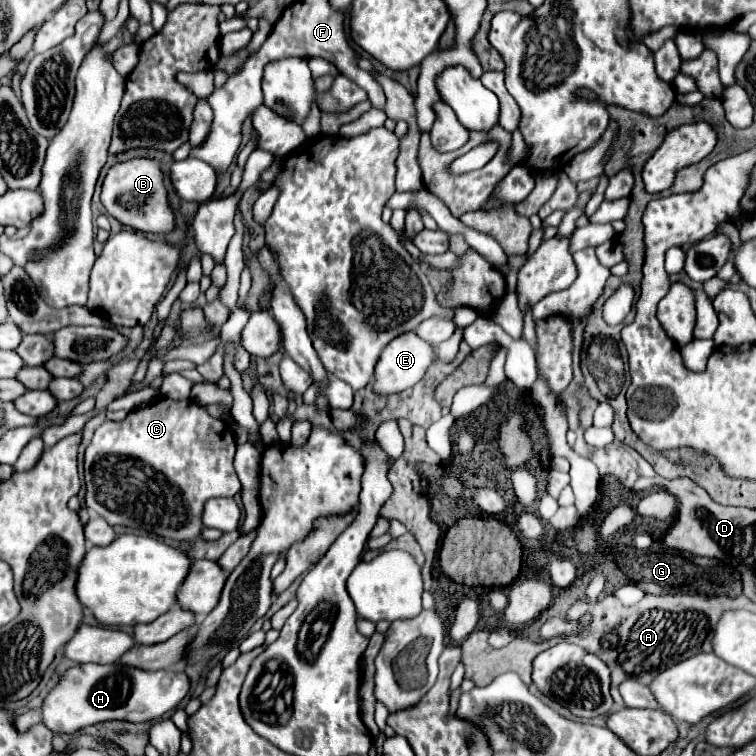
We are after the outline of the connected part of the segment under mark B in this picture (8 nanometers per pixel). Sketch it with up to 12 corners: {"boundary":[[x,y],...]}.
{"boundary":[[154,158],[114,164],[100,200],[138,232],[168,234],[176,216]]}

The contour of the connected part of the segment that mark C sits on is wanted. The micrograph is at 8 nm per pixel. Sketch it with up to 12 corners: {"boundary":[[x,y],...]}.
{"boundary":[[194,400],[106,420],[86,508],[192,542],[236,496],[236,440]]}

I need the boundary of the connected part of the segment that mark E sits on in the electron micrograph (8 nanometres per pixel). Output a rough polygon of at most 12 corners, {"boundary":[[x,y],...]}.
{"boundary":[[414,332],[380,354],[372,390],[398,394],[420,382],[434,360]]}

